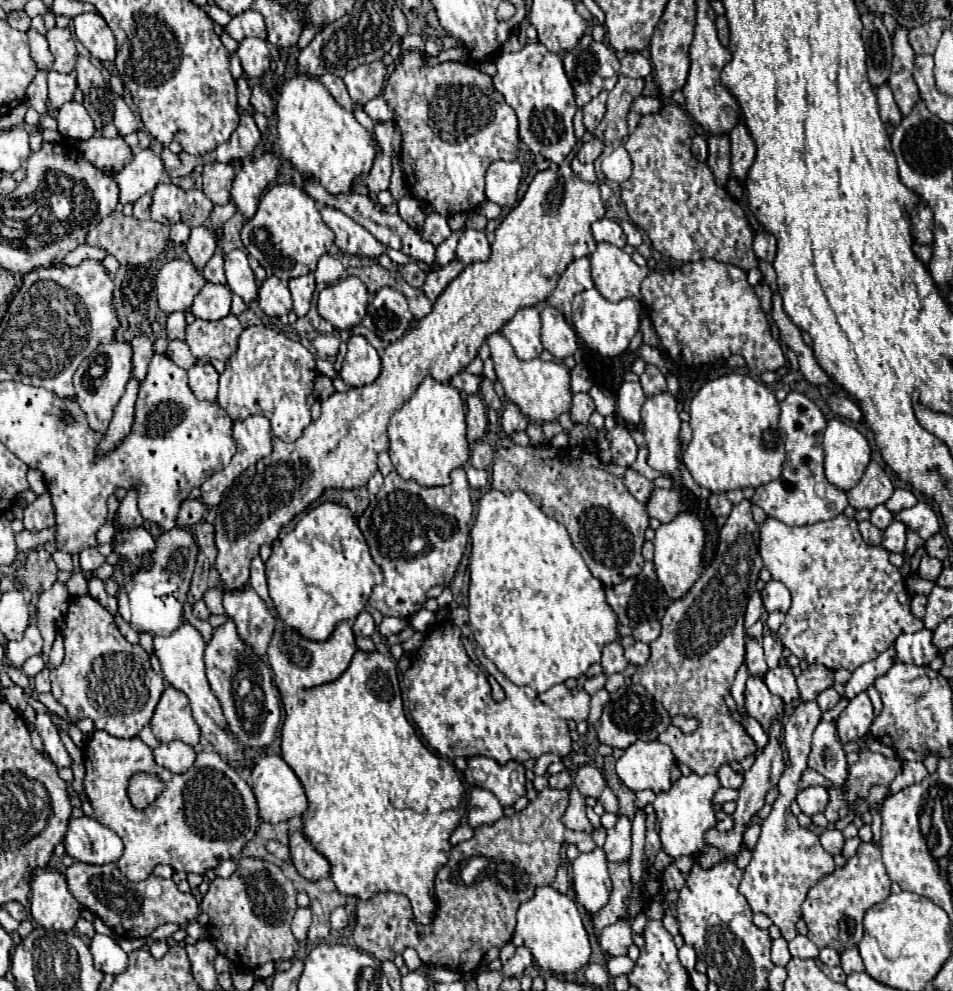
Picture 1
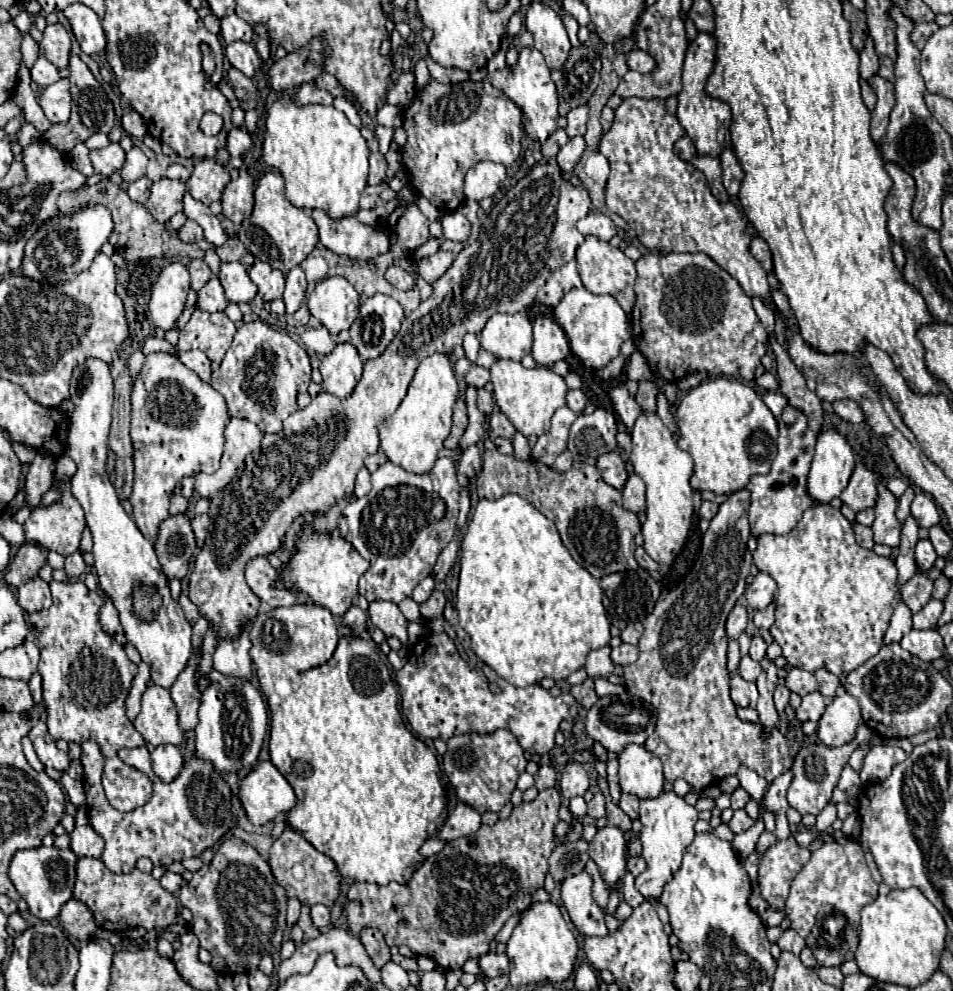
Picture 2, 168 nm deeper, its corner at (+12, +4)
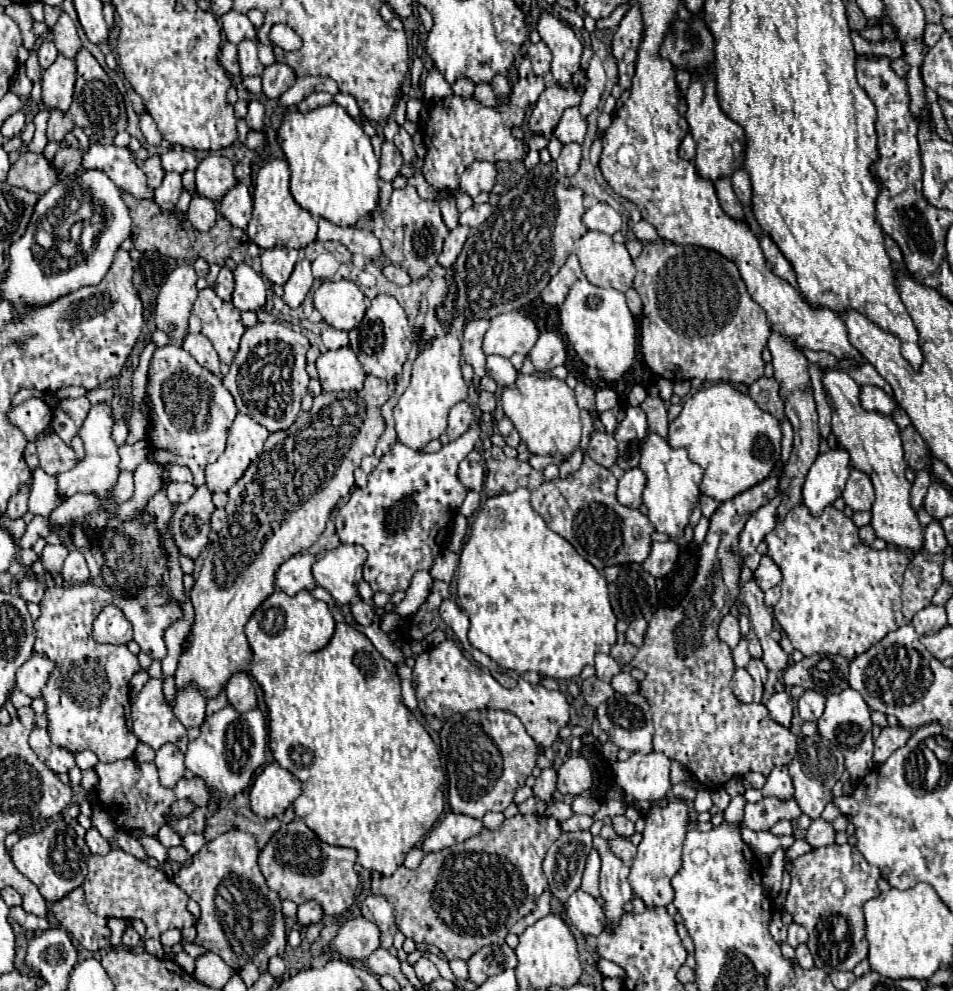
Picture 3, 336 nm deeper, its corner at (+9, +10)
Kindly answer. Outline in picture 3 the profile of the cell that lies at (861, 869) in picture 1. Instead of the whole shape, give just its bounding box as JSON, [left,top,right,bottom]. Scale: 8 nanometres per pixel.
[784,843,880,975]

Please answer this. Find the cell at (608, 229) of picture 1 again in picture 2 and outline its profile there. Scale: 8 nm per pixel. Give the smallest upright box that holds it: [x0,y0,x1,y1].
[577,213,617,241]

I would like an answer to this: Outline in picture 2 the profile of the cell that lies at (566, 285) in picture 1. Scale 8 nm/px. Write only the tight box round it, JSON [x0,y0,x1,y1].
[537,259,581,307]

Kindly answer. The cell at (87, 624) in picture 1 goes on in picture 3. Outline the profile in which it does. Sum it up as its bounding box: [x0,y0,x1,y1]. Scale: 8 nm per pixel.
[34,579,140,763]

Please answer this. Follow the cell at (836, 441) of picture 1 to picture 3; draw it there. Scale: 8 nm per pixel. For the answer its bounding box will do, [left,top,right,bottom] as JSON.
[802,449,850,515]

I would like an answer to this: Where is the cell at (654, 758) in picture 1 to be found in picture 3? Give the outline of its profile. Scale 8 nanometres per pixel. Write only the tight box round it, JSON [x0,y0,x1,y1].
[614,753,670,803]

